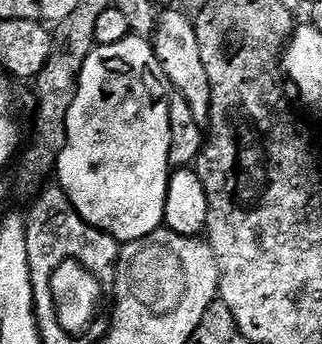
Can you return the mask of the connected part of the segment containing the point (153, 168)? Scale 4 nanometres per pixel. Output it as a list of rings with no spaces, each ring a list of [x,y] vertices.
[[[129,37],[118,41],[118,45],[99,45],[93,47],[90,57],[82,65],[82,73],[78,81],[78,89],[74,97],[74,105],[70,105],[70,113],[66,117],[66,145],[56,162],[55,178],[58,185],[66,193],[66,197],[71,201],[75,209],[89,225],[104,231],[110,237],[114,237],[117,243],[123,245],[133,243],[136,239],[146,237],[150,233],[161,230],[164,223],[164,205],[166,203],[166,193],[168,192],[168,177],[170,168],[168,166],[168,154],[170,153],[170,121],[168,113],[170,110],[166,100],[170,95],[170,84],[162,73],[162,65],[158,65],[155,53],[152,52],[152,44],[149,40],[139,37]]]

